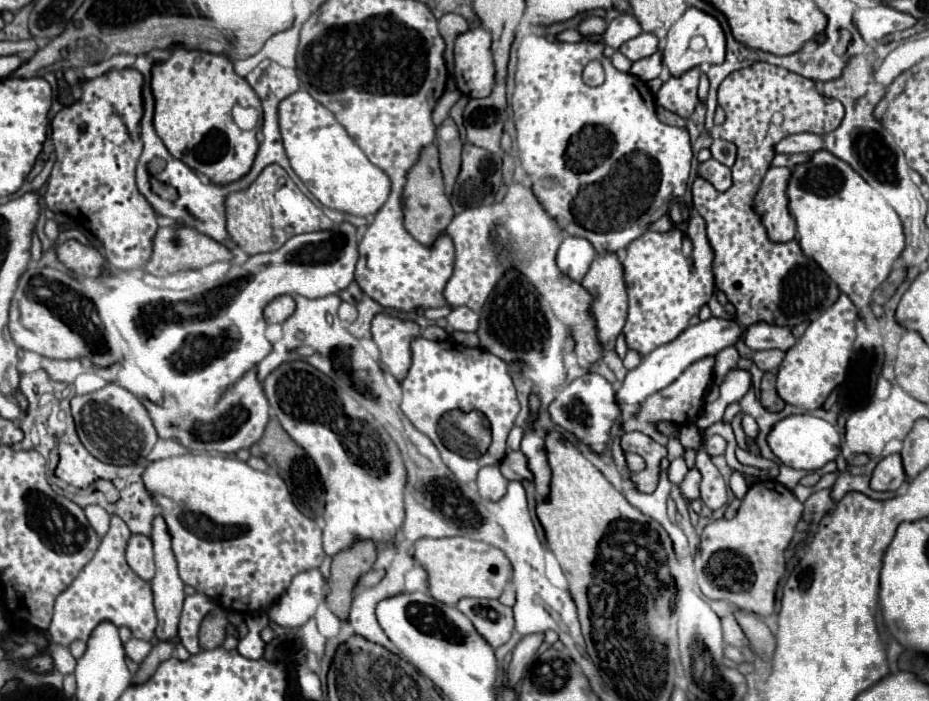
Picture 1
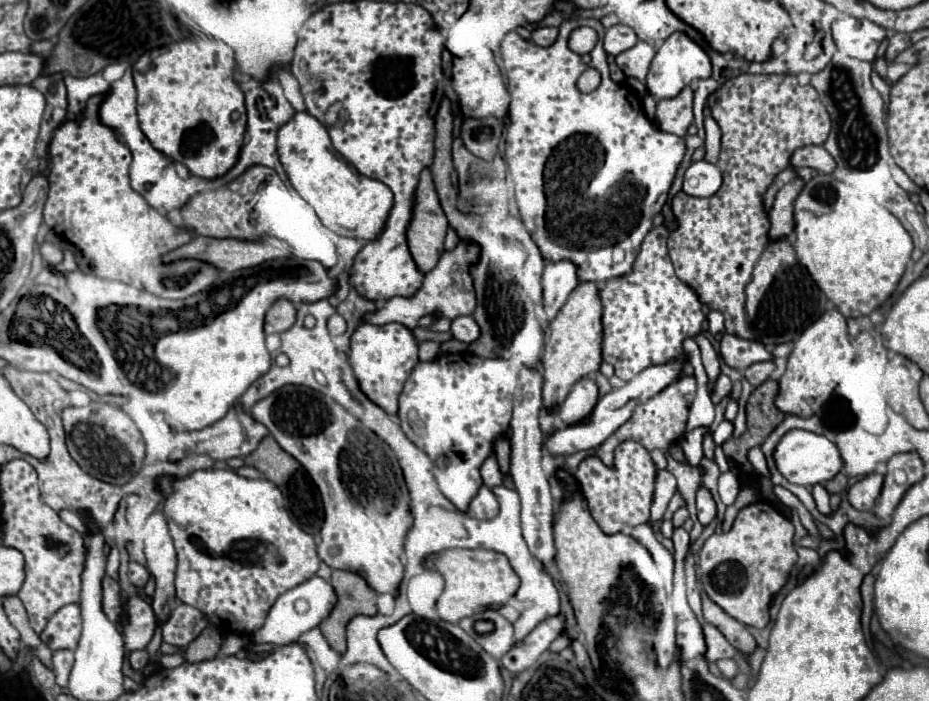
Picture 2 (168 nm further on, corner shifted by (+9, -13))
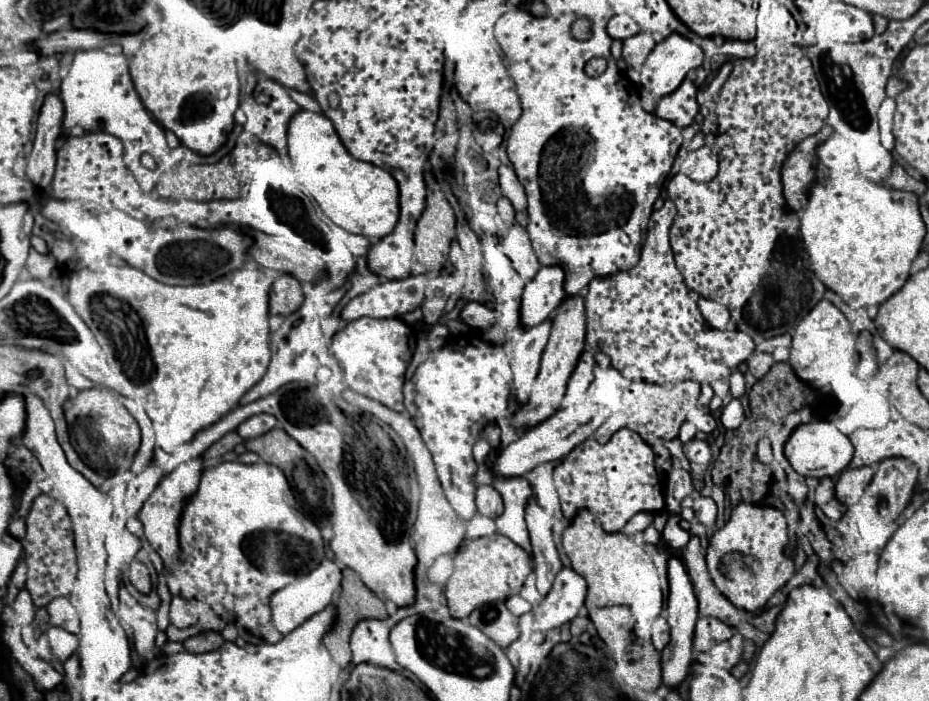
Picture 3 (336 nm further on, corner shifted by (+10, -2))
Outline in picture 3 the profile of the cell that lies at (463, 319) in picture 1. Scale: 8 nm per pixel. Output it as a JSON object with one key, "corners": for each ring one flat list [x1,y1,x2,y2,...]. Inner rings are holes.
{"corners":[[469,301,463,311,461,311,461,319,469,325,469,327,477,327,477,329,487,329,497,321,497,311,477,303,477,301]]}

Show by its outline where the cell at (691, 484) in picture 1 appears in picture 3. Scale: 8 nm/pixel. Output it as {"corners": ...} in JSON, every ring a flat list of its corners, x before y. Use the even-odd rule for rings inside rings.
{"corners":[[669,515,669,521,667,521,667,525,665,525,665,529,663,529,663,541,669,545,669,547,673,547,673,549,683,549,687,543,689,543,689,539,691,539,691,533,689,531,685,531,685,529,681,529,681,525,679,525,679,515]]}

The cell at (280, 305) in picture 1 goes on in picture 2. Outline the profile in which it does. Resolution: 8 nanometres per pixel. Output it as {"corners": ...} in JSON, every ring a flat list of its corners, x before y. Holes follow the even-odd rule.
{"corners":[[276,300,274,306,266,312,266,322,264,322,264,332,274,334,274,332,284,332,288,330,296,320,296,310,288,300]]}

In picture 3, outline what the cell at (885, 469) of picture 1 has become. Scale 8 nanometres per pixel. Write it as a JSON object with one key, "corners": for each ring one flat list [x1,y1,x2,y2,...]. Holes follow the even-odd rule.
{"corners":[[859,467,859,469,845,469,835,483,835,495,841,503,853,505,873,479,873,469,871,467]]}

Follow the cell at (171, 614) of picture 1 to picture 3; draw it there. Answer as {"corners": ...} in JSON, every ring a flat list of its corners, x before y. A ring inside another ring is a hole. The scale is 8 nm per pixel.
{"corners":[[201,457,191,459,189,463,181,463,175,471,167,473,153,495,145,501,145,505,139,511,139,519,145,527,145,539,151,543,151,547,161,555,165,569,177,567,179,563,179,541,177,541,177,523,181,517,181,511,185,507,185,501,197,491,199,487,199,477,201,477]]}

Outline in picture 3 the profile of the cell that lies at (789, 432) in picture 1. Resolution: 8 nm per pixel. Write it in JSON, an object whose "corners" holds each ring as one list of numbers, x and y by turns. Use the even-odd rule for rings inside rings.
{"corners":[[809,421,805,425,799,425,789,441,785,443,785,457,789,459,791,467,805,477,837,477,851,461,853,457,853,445,847,435,843,435,833,423,829,421]]}

